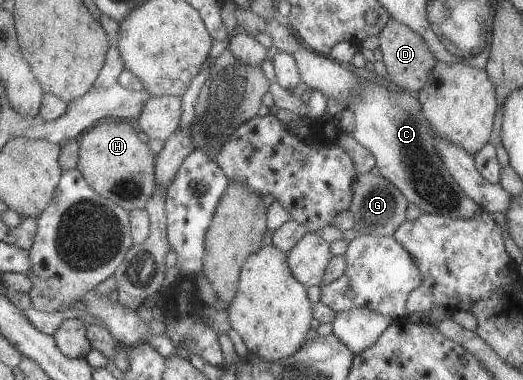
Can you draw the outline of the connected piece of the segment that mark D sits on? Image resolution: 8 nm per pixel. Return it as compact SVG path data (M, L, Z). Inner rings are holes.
M393 19L382 29L380 49L383 62L388 70L388 78L394 87L413 93L417 93L424 88L437 60L421 35L406 26L406 23Z

